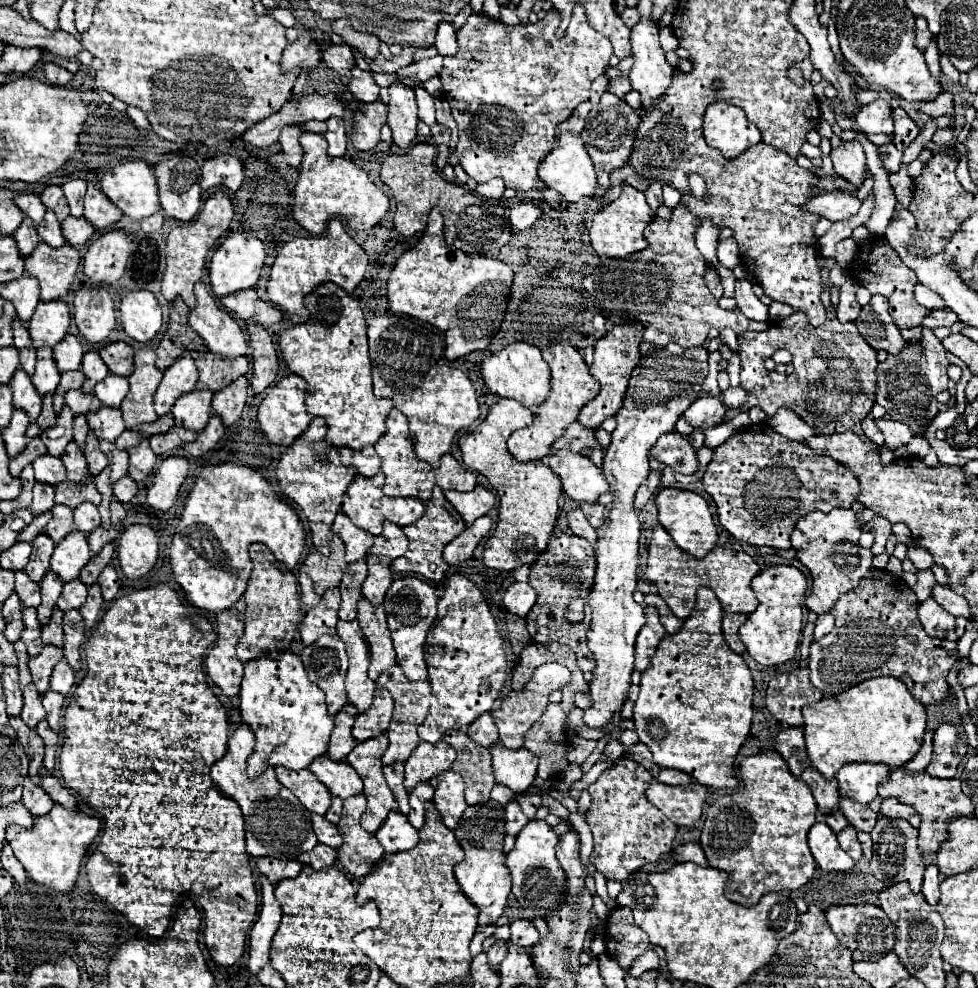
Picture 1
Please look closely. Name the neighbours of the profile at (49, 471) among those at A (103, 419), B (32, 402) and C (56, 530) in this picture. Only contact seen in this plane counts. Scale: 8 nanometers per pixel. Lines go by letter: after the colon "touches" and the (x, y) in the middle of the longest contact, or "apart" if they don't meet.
A: apart
B: apart
C: apart

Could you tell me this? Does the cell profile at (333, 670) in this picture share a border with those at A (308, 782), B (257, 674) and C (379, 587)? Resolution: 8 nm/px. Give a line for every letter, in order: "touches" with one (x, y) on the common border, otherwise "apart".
A: apart
B: touches (316, 686)
C: apart

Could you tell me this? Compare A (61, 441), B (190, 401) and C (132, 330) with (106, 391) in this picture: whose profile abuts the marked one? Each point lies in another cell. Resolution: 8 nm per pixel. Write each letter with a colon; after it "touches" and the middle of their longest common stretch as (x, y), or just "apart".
A: apart
B: apart
C: apart

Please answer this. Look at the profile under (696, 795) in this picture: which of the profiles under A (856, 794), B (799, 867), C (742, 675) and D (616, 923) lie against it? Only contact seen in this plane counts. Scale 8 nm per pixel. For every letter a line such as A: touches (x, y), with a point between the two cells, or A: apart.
A: apart
B: touches (704, 811)
C: touches (702, 784)
D: apart

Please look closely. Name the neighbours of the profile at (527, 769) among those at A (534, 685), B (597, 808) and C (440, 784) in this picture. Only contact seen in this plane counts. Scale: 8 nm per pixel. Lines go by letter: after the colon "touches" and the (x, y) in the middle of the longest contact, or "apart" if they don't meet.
A: touches (509, 748)
B: apart
C: apart

